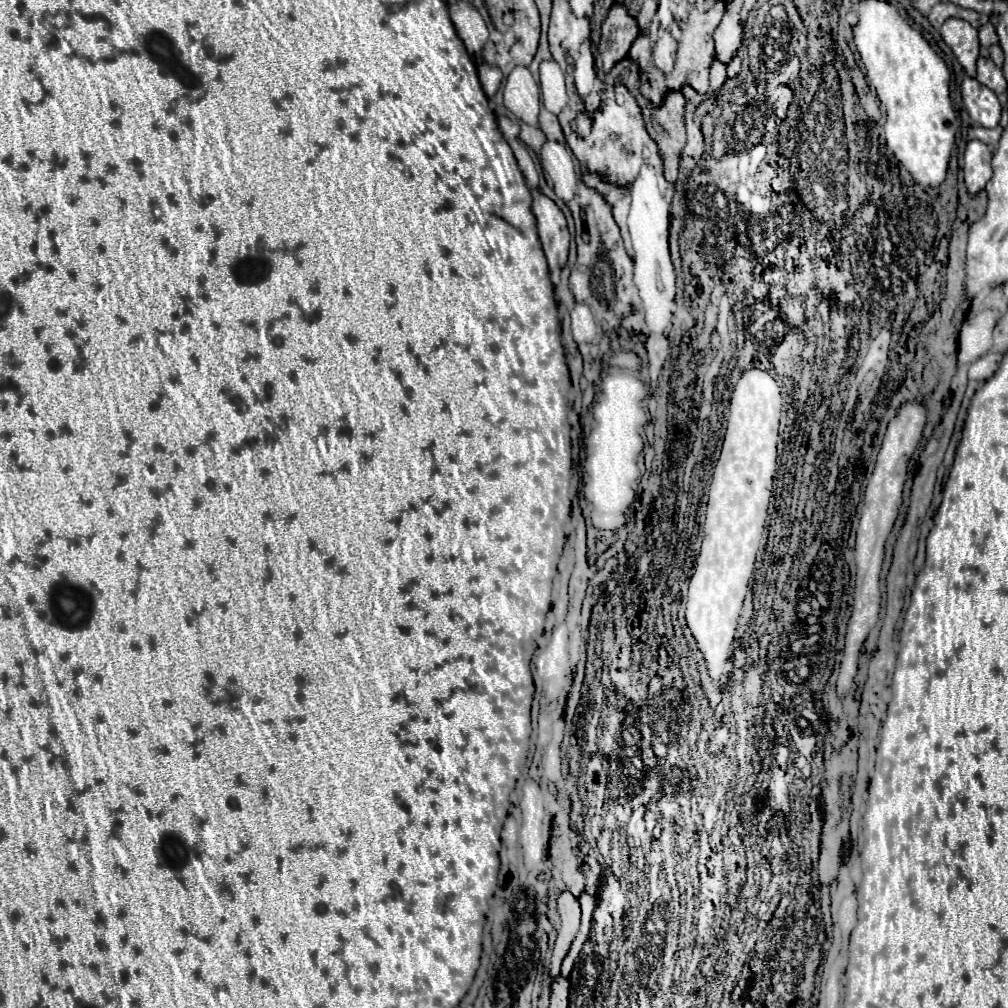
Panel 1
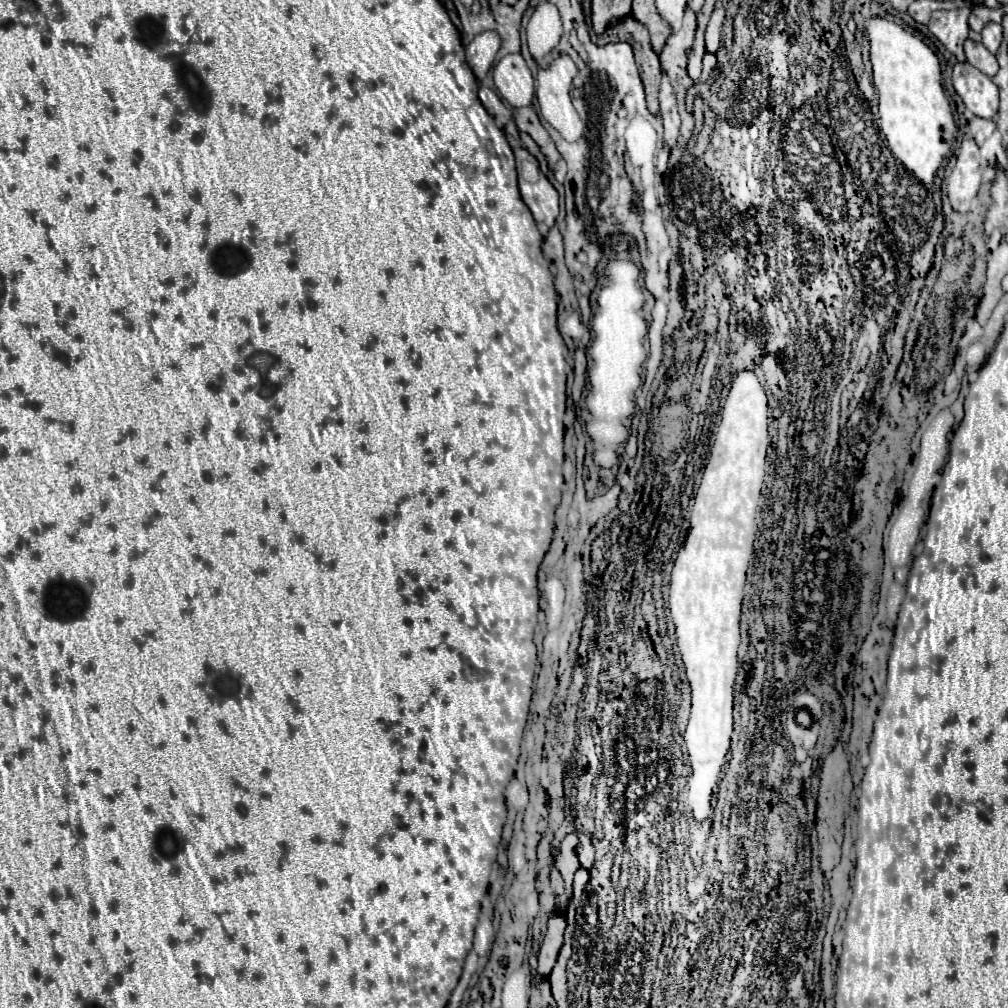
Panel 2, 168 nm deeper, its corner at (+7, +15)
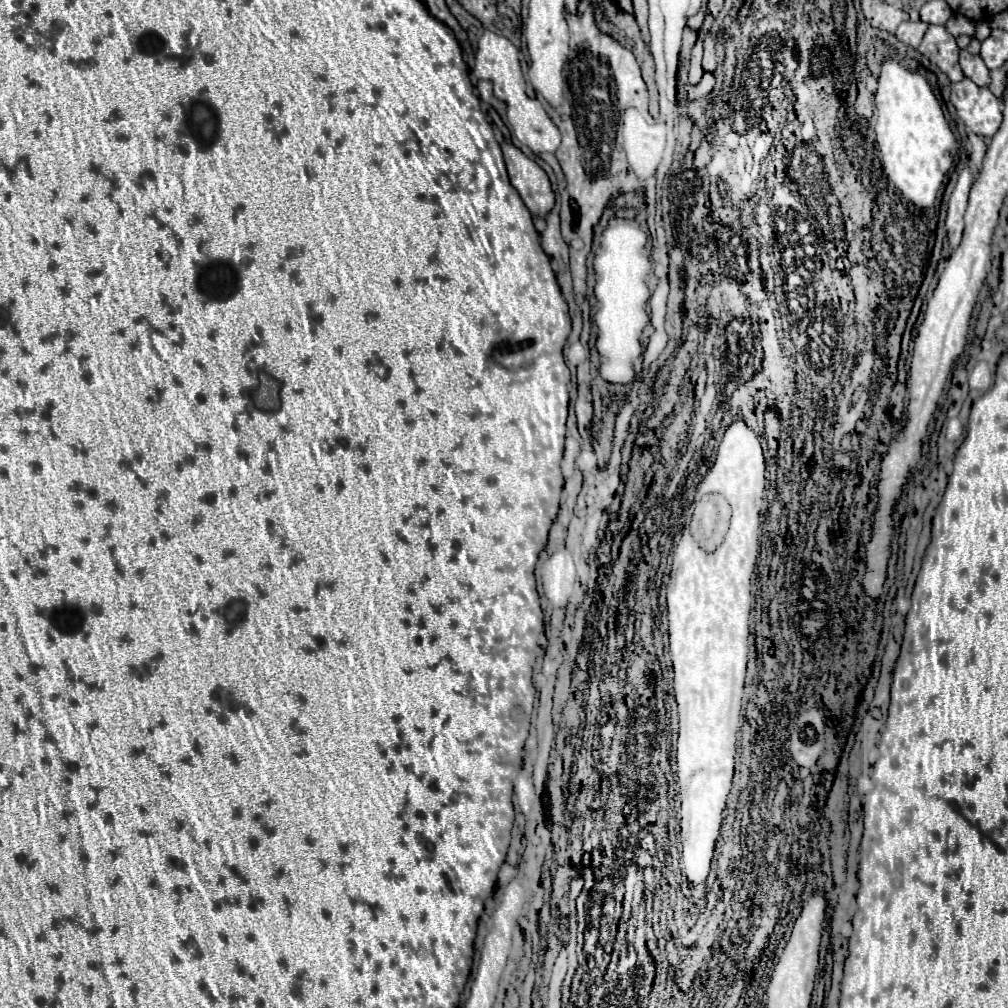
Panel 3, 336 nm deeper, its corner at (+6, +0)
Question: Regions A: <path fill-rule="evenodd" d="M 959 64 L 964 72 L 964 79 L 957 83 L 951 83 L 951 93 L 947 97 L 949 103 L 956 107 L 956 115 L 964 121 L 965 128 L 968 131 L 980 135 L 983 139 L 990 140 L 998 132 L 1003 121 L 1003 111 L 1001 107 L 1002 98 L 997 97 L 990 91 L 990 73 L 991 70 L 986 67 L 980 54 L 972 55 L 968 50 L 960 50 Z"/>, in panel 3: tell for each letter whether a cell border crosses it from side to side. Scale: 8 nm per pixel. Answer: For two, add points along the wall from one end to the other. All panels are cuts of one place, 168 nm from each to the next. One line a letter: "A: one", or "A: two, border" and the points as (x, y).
A: two, border (965, 75), (980, 86), (988, 87)

